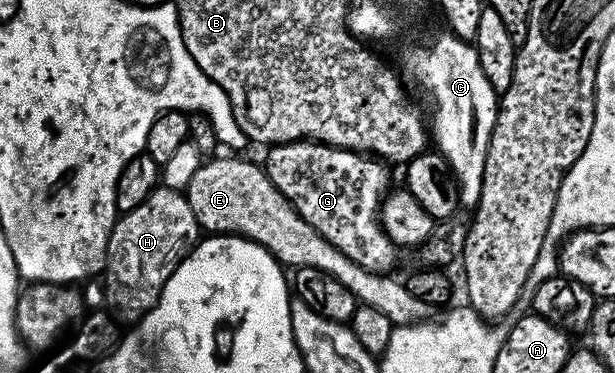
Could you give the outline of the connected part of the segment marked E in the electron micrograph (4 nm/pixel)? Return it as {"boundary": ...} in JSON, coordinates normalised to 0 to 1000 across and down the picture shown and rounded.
{"boundary":[[[350,424],[345,434],[332,432],[319,456],[319,466],[301,507],[307,558],[314,558],[314,579],[324,595],[332,619],[350,633],[393,633],[416,649],[436,670],[449,702],[462,716],[494,713],[499,724],[520,724],[538,745],[553,756],[563,786],[576,794],[589,818],[605,820],[613,836],[624,842],[634,858],[637,877],[673,874],[678,863],[699,855],[704,842],[702,820],[680,786],[660,777],[649,756],[641,756],[636,740],[605,735],[582,713],[571,692],[564,689],[551,662],[533,649],[530,638],[511,617],[502,598],[488,579],[486,566],[473,550],[473,542],[437,483],[433,453],[426,442],[413,445],[395,424]]]}

